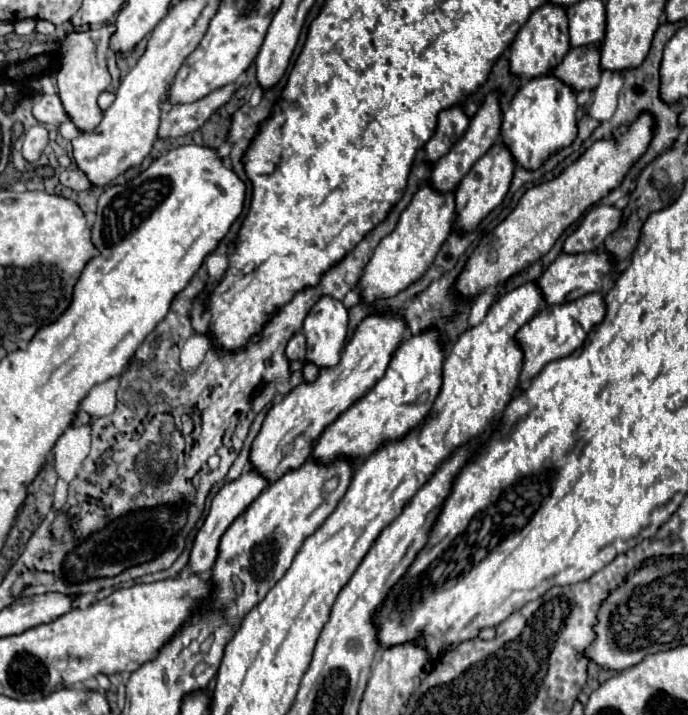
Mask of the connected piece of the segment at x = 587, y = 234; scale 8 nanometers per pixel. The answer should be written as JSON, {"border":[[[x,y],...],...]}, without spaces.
{"border":[[[595,206],[591,208],[577,230],[567,236],[563,244],[565,254],[587,254],[597,252],[603,246],[607,234],[611,234],[619,226],[621,210],[613,206]]]}

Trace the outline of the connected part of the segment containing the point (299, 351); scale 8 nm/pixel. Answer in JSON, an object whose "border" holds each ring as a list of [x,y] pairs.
{"border":[[[297,332],[287,344],[287,358],[289,358],[289,362],[295,362],[295,360],[303,362],[305,360],[305,348],[307,348],[305,346],[305,336],[301,332]]]}

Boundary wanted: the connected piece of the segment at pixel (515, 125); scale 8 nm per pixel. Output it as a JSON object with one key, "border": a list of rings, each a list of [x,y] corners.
{"border":[[[545,74],[525,82],[509,108],[503,114],[501,122],[501,142],[509,148],[513,162],[525,170],[541,168],[553,154],[567,148],[577,136],[575,122],[577,102],[575,92],[567,88],[561,80],[555,80],[553,74]]]}

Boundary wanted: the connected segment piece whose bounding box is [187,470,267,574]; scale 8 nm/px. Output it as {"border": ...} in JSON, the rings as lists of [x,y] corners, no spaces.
{"border":[[[247,470],[243,472],[237,480],[233,482],[227,482],[219,492],[217,496],[213,498],[211,502],[211,508],[209,508],[209,514],[205,516],[205,522],[203,526],[199,528],[195,540],[193,540],[193,548],[191,548],[191,556],[189,556],[189,564],[187,568],[193,572],[193,574],[205,574],[213,568],[215,564],[215,558],[217,558],[217,552],[219,552],[219,540],[221,536],[225,534],[225,530],[233,524],[233,520],[267,488],[267,480],[263,480],[263,476],[259,476],[255,470]]]}

